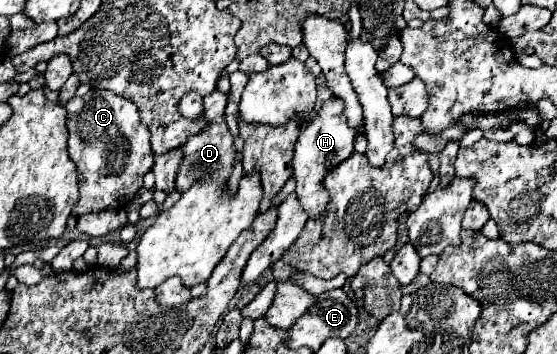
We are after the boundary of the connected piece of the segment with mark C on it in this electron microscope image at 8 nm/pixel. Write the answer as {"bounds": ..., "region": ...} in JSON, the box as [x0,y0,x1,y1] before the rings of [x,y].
{"bounds":[67,90,153,216],"region":[[[91,90],[85,96],[75,96],[67,104],[67,128],[69,128],[69,156],[79,172],[79,202],[73,208],[73,216],[85,216],[89,212],[101,212],[107,208],[127,208],[143,186],[143,176],[151,170],[153,152],[149,146],[149,130],[141,124],[135,104],[109,90]]]}

